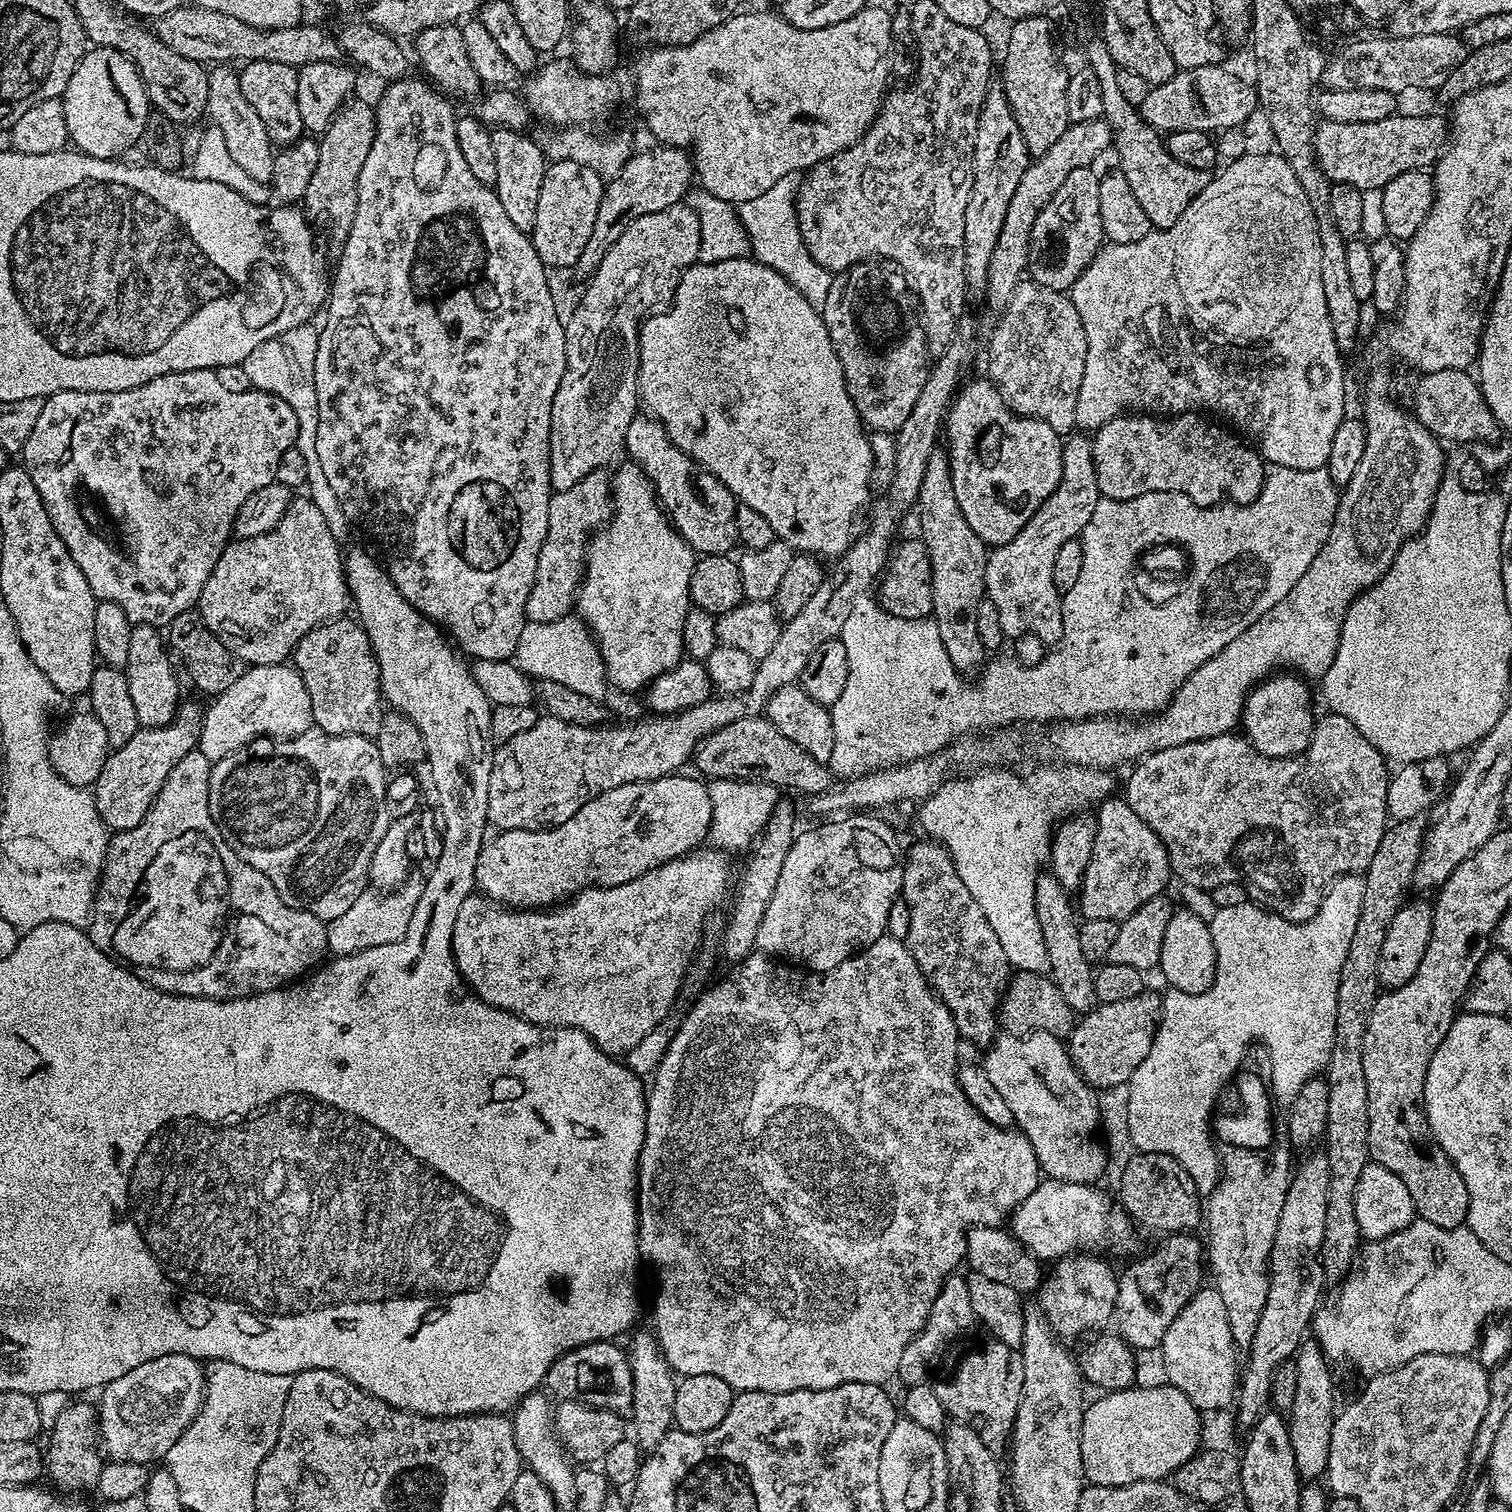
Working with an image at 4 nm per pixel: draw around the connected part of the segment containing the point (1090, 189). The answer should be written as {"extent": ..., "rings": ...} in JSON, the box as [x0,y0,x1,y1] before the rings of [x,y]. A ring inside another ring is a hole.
{"extent":[1029,167,1105,293],"rings":[[[1091,167],[1073,170],[1057,193],[1044,206],[1030,230],[1029,258],[1031,279],[1055,292],[1067,293],[1080,273],[1105,243],[1102,213],[1098,210],[1100,176]]]}

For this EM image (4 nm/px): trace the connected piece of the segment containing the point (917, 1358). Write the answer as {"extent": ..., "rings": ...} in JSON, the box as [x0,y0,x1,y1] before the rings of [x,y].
{"extent":[896,1274,977,1386],"rings":[[[953,1274],[944,1279],[940,1286],[940,1293],[934,1298],[930,1314],[922,1326],[922,1330],[902,1350],[902,1362],[898,1362],[896,1376],[904,1386],[909,1384],[923,1384],[929,1379],[928,1371],[932,1363],[947,1350],[952,1344],[952,1339],[959,1334],[963,1328],[977,1323],[974,1314],[974,1306],[970,1306],[970,1286],[963,1275]]]}

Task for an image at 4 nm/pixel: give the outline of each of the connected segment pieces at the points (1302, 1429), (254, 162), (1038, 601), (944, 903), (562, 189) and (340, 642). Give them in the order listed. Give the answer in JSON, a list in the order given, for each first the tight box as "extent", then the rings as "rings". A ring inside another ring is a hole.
[{"extent":[1287,1339,1338,1481],"rings":[[[1305,1339],[1295,1354],[1298,1366],[1298,1387],[1294,1389],[1294,1406],[1287,1413],[1290,1447],[1294,1449],[1294,1462],[1305,1481],[1315,1481],[1328,1471],[1330,1458],[1330,1430],[1338,1415],[1336,1408],[1336,1380],[1332,1377],[1333,1365],[1324,1357],[1324,1352],[1315,1339]]]},{"extent":[207,66,274,184],"rings":[[[216,66],[209,71],[208,85],[210,86],[210,98],[208,99],[207,119],[212,119],[216,123],[219,139],[226,142],[226,147],[230,149],[230,155],[234,157],[234,162],[250,174],[250,178],[258,178],[258,182],[268,184],[274,174],[274,145],[272,139],[266,134],[266,126],[262,126],[262,121],[258,118],[254,106],[246,102],[242,94],[240,77],[235,71],[231,72],[231,67]]]},{"extent":[984,434,1102,646],"rings":[[[1072,434],[1063,441],[1062,462],[1064,469],[1056,492],[1042,502],[1034,518],[1030,518],[1010,542],[989,551],[984,583],[986,599],[998,610],[1005,637],[1034,634],[1034,638],[1042,638],[1046,646],[1055,646],[1062,638],[1064,602],[1062,593],[1054,586],[1054,558],[1058,558],[1058,550],[1062,550],[1066,542],[1083,533],[1090,514],[1094,514],[1094,506],[1102,498],[1094,474],[1094,450],[1087,435]]]},{"extent":[902,838,1010,1045],"rings":[[[923,838],[912,849],[907,849],[904,861],[904,886],[902,898],[910,906],[910,930],[906,941],[918,970],[928,979],[928,987],[935,992],[944,1004],[944,1012],[952,1015],[952,1024],[972,1044],[991,1045],[998,1035],[998,1009],[1000,999],[1008,988],[1010,965],[998,934],[990,930],[982,906],[970,898],[970,890],[958,878],[958,870],[952,861],[952,855],[943,844]]]},{"extent":[530,160,605,270],"rings":[[[558,160],[544,169],[542,190],[538,193],[538,214],[530,239],[538,258],[549,270],[575,269],[578,258],[594,230],[594,217],[598,214],[598,202],[602,202],[605,181],[590,166],[582,166],[573,160]]]},{"extent":[290,618,386,737],"rings":[[[341,618],[319,624],[296,643],[290,660],[306,686],[306,694],[310,694],[315,727],[335,736],[376,737],[386,715],[380,691],[380,667],[370,638],[359,622]]]}]

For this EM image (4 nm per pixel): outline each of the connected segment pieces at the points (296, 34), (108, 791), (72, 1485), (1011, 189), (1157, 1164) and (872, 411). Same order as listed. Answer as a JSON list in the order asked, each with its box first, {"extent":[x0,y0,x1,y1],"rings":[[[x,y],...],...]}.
[{"extent":[154,6,342,70],"rings":[[[181,6],[170,10],[170,14],[155,17],[154,24],[156,36],[162,38],[162,42],[166,42],[170,50],[178,50],[182,58],[196,60],[205,66],[213,62],[232,62],[228,60],[265,60],[282,62],[299,70],[305,64],[314,62],[337,62],[342,56],[340,43],[331,31],[327,32],[326,29],[307,22],[289,28],[255,28],[218,10]]]},{"extent":[91,699,204,833],"rings":[[[185,699],[169,724],[161,728],[141,728],[134,734],[134,738],[130,738],[130,742],[126,742],[126,746],[109,751],[91,789],[96,810],[105,828],[113,833],[125,832],[146,818],[146,810],[150,810],[170,770],[174,770],[174,766],[178,766],[178,761],[186,758],[186,754],[197,751],[203,721],[204,708]]]},{"extent":[46,1398,106,1494],"rings":[[[84,1398],[77,1404],[68,1404],[56,1416],[56,1421],[52,1424],[52,1433],[48,1436],[48,1452],[46,1448],[46,1472],[52,1475],[51,1483],[57,1489],[63,1490],[68,1494],[80,1494],[83,1488],[91,1489],[97,1482],[106,1463],[101,1449],[98,1447],[98,1412],[84,1401]]]},{"extent":[966,87,1030,297],"rings":[[[989,87],[982,102],[982,114],[978,118],[978,138],[974,138],[974,182],[970,190],[970,202],[966,202],[966,282],[973,297],[983,297],[987,290],[987,272],[994,248],[998,246],[999,234],[1009,209],[1010,198],[1018,187],[1019,179],[1030,163],[1028,147],[1014,122],[1010,102],[1006,102],[1003,87]]]},{"extent":[1120,1152,1204,1234],"rings":[[[1157,1152],[1132,1154],[1120,1174],[1121,1208],[1133,1221],[1159,1234],[1184,1234],[1194,1229],[1204,1218],[1202,1194],[1185,1167],[1172,1155]]]},{"extent":[822,260,930,434],"rings":[[[863,260],[833,275],[822,315],[842,366],[844,385],[861,420],[872,432],[895,434],[910,418],[930,367],[916,289],[894,262]]]}]

